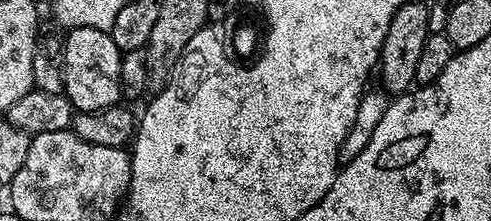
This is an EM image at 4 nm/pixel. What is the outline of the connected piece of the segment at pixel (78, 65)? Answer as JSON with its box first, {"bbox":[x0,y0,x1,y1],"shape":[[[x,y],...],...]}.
{"bbox":[64,27,121,112],"shape":[[[73,27],[64,35],[64,89],[77,112],[105,111],[121,102],[120,56],[111,34],[93,27]]]}

